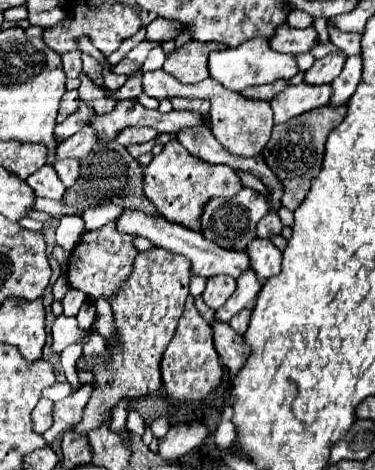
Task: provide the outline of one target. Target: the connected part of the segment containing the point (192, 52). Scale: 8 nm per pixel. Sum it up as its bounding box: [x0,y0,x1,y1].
[162,39,226,83]

